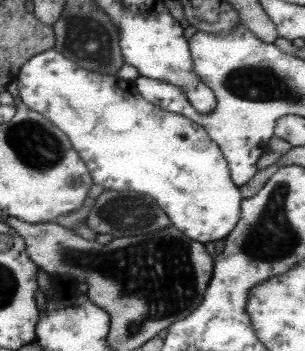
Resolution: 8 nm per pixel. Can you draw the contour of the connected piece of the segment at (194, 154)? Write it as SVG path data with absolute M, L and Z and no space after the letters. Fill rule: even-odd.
M51 48L23 64L17 74L17 94L27 108L43 114L67 134L67 140L71 140L75 152L87 164L87 170L91 170L91 180L95 180L97 186L105 192L137 192L151 196L171 226L187 238L203 244L225 240L239 224L239 218L243 218L243 196L235 182L231 182L231 170L219 146L215 146L199 124L147 102L137 92L135 82L83 70Z

